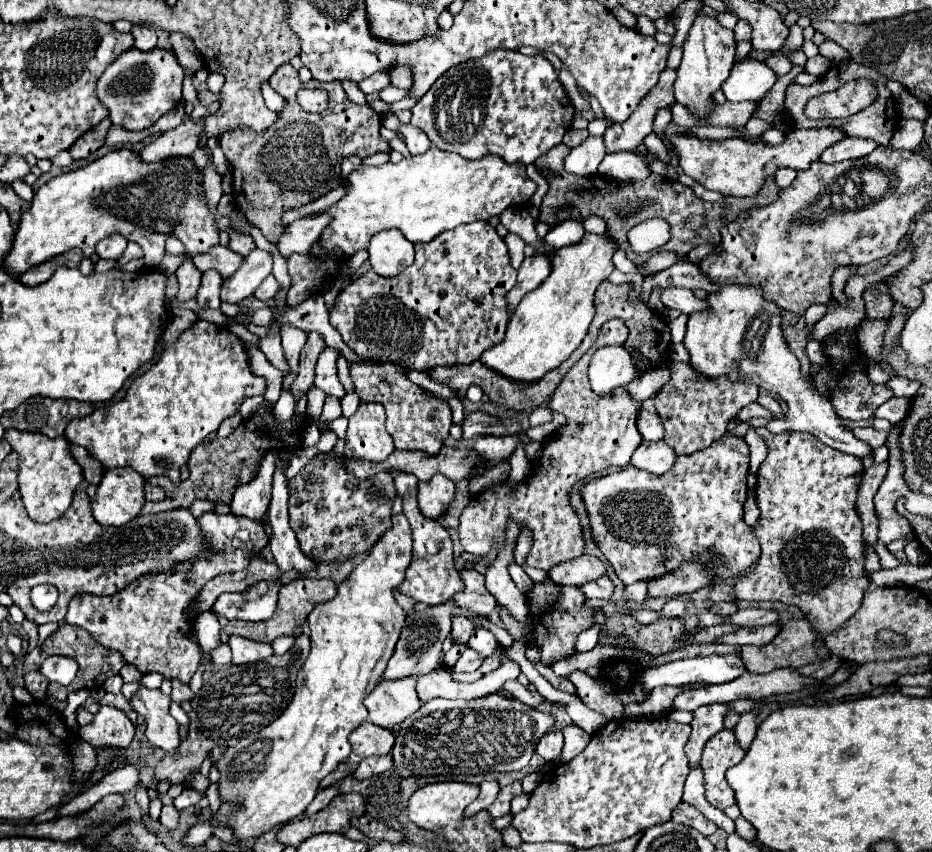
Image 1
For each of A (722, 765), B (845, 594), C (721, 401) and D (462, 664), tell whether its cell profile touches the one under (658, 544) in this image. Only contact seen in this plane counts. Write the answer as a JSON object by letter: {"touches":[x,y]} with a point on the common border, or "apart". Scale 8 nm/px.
{"A":"apart","B":{"touches":[759,550]},"C":{"touches":[703,449]},"D":"apart"}

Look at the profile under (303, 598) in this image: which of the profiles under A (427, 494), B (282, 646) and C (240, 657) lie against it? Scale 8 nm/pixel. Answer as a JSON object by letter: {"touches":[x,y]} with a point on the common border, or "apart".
{"A":"apart","B":{"touches":[283,636]},"C":{"touches":[249,638]}}

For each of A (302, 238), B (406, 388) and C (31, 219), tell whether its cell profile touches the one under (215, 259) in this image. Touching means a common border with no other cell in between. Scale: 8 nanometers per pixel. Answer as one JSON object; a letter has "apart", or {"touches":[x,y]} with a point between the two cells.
{"A":"apart","B":"apart","C":{"touches":[206,252]}}

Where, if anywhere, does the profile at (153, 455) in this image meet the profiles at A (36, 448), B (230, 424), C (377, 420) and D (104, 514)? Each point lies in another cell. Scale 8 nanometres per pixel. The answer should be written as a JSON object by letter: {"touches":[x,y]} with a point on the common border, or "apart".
{"A":{"touches":[67,439]},"B":{"touches":[225,419]},"C":"apart","D":{"touches":[130,467]}}

